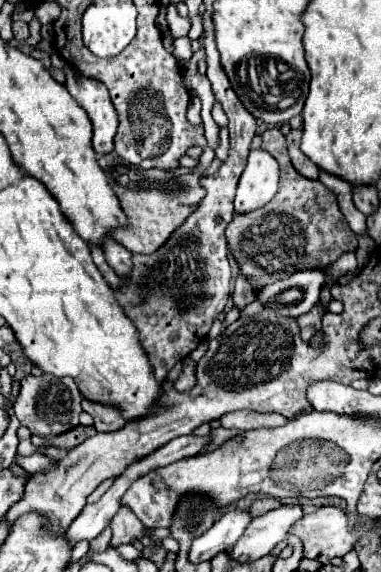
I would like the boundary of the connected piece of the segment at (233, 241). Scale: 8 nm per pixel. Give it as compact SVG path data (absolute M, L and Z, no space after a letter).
M280 127L266 130L262 134L260 148L268 151L279 164L280 189L266 207L260 207L256 211L246 213L246 215L236 215L234 213L230 225L226 227L228 245L232 247L232 253L234 253L236 261L238 261L240 273L246 277L246 281L250 285L270 285L270 283L276 283L278 279L290 277L296 271L316 269L316 267L324 269L332 261L338 259L338 251L340 251L340 255L344 255L346 251L356 249L356 245L358 245L356 235L352 233L352 229L346 223L346 219L344 219L344 215L342 215L342 211L338 207L338 199L336 199L334 191L330 191L318 179L304 179L304 175L300 175L292 167L292 163L288 159L288 149L286 149L286 137L282 135Z

